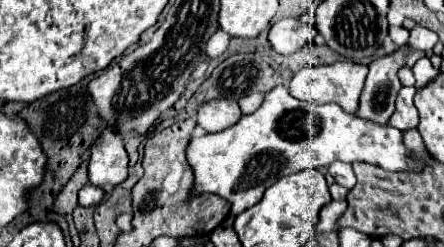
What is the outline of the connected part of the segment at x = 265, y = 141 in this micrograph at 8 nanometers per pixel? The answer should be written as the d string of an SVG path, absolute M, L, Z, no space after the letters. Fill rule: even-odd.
M279 85L273 91L269 91L265 103L253 115L243 115L233 127L219 133L207 133L203 137L195 137L187 145L187 163L193 169L193 177L195 177L191 193L223 193L223 197L229 197L230 214L234 216L257 205L265 189L271 183L279 181L283 175L291 175L303 169L321 169L331 165L333 161L345 161L345 163L361 161L383 167L385 171L413 171L413 173L425 169L427 165L423 159L415 157L403 145L403 133L399 129L381 127L377 123L369 123L367 119L349 115L335 103L313 105L293 99L285 85Z

